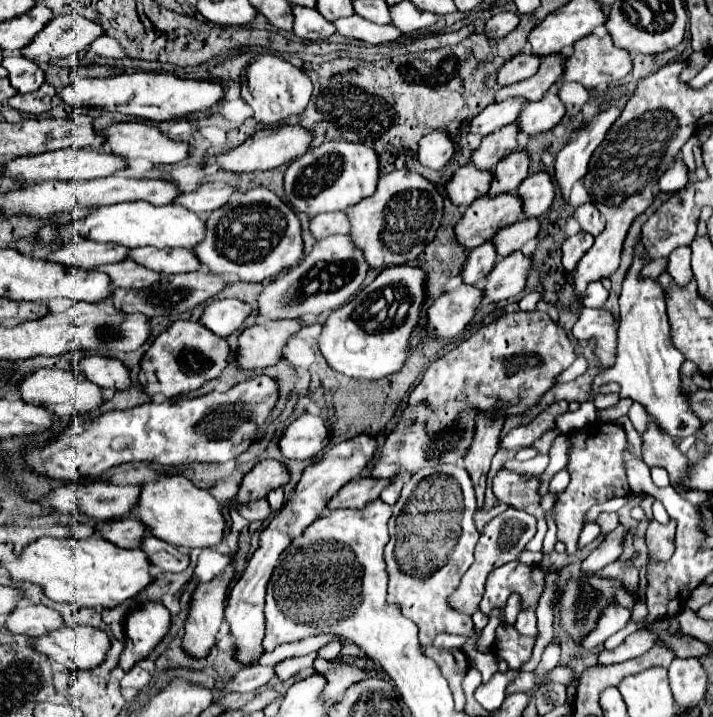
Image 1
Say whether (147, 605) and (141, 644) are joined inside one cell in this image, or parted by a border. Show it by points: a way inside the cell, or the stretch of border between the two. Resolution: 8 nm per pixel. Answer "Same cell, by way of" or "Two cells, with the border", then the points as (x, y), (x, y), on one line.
Same cell, by way of (157, 629), (142, 644)

